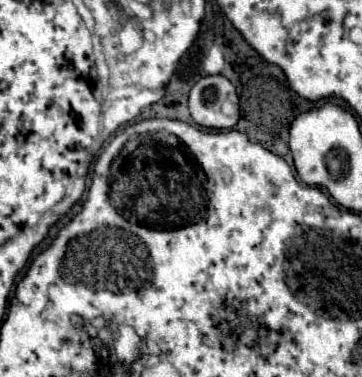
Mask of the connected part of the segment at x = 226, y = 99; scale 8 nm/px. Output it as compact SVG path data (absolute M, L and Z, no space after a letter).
M221 74L201 78L189 92L189 110L197 124L215 130L231 130L239 120L235 86Z

